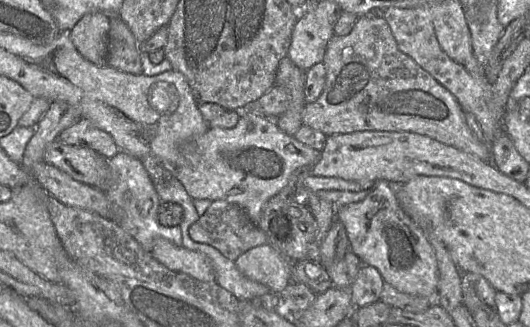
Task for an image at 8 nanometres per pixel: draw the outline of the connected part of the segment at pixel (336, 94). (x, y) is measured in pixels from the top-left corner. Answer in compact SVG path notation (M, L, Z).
M383 16L359 17L348 35L333 35L322 62L326 67L325 87L318 100L305 105L303 125L327 137L358 131L413 132L491 162L489 143L471 130L459 102L399 50Z

